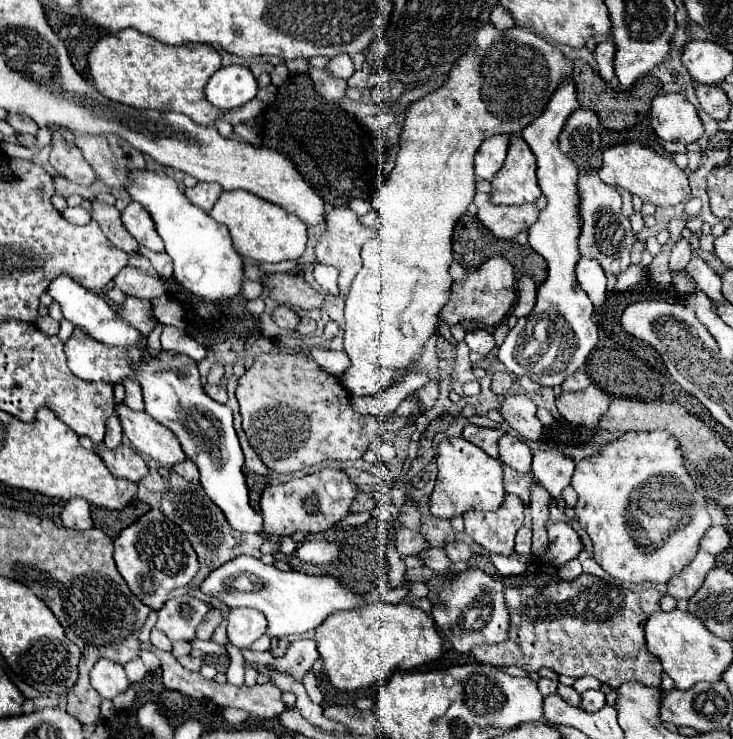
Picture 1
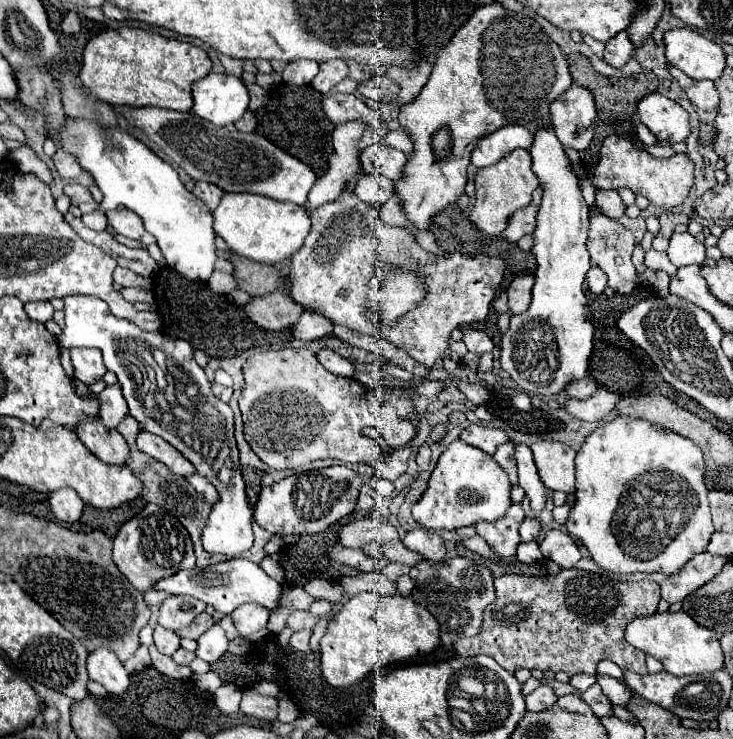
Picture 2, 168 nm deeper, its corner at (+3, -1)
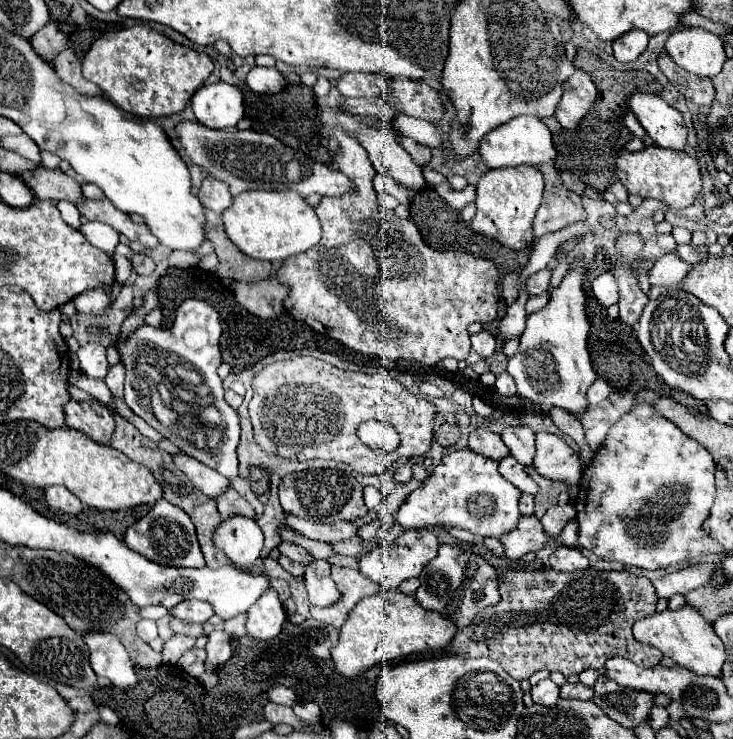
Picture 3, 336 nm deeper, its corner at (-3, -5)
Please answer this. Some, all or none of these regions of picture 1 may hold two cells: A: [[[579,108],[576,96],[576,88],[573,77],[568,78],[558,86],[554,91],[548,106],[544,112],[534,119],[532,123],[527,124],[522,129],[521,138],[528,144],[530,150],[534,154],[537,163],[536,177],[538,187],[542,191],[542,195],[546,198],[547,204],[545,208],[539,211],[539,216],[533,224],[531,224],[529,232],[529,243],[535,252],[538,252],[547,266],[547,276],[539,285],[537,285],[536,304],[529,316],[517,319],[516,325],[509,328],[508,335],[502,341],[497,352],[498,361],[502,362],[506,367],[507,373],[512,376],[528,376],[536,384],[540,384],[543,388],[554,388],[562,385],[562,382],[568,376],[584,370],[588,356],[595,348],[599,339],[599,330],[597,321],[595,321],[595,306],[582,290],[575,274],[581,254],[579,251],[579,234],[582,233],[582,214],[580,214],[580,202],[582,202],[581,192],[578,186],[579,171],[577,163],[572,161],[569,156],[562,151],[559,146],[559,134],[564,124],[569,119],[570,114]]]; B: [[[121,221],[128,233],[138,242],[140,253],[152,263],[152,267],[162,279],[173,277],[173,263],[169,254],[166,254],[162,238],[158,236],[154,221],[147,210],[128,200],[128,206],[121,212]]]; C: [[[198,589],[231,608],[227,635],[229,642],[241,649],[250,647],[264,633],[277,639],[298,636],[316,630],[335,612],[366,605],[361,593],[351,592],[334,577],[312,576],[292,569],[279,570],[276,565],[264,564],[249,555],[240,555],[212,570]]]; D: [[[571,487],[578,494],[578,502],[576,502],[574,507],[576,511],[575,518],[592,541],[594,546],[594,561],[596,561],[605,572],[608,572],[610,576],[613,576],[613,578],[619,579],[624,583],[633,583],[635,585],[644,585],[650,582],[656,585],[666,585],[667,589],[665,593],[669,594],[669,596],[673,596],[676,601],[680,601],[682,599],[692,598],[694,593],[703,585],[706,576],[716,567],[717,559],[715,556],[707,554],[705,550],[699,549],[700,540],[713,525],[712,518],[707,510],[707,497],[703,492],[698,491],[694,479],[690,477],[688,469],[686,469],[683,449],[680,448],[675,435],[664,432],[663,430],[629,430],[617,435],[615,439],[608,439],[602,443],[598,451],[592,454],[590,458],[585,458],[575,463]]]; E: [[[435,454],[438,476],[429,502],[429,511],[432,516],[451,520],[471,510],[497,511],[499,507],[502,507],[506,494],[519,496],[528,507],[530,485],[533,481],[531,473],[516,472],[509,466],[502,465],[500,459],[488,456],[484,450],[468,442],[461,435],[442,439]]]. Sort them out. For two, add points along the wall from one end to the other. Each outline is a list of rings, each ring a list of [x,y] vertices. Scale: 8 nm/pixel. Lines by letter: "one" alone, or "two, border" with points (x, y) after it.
A: one
B: two, border (140, 248), (145, 246), (149, 250), (165, 251)
C: two, border (231, 609), (238, 606), (254, 607), (257, 609), (265, 618), (265, 632)
D: two, border (699, 549), (695, 556), (666, 584)
E: two, border (502, 465), (503, 487), (507, 493)

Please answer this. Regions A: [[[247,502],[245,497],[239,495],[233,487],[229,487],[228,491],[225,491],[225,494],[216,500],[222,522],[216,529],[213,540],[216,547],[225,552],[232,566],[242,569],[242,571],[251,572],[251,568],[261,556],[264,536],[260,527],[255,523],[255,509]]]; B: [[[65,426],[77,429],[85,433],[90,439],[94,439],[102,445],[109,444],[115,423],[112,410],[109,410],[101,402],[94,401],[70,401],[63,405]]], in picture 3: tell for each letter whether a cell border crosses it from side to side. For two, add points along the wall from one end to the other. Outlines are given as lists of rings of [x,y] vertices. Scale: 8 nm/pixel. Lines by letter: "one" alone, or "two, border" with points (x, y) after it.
A: two, border (222, 520), (233, 515), (241, 515), (254, 520)
B: one

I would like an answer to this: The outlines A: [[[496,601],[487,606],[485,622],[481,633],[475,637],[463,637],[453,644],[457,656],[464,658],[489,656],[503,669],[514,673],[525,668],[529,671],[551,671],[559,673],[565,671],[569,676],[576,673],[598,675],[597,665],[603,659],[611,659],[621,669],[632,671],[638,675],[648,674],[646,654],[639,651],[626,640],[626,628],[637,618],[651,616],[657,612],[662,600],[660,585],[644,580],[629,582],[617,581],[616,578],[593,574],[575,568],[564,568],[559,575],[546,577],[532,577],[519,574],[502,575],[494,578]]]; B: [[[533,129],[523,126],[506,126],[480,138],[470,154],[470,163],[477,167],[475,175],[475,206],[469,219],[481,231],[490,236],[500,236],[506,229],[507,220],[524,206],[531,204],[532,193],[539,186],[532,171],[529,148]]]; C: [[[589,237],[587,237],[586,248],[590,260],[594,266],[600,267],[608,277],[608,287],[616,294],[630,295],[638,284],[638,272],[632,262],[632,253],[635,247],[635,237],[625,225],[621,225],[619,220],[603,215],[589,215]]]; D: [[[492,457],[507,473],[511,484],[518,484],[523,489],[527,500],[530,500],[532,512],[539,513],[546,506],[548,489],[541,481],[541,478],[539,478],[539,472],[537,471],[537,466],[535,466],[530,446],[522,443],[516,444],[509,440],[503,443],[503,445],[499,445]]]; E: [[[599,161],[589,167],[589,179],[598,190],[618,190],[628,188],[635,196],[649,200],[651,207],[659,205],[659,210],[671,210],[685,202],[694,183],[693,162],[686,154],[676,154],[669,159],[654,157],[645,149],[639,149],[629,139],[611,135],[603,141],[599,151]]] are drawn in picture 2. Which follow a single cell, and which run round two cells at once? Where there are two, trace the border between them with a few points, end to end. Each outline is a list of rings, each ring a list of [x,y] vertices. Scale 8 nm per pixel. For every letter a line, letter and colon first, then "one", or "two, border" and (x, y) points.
A: one
B: two, border (527, 150), (522, 147), (514, 148), (494, 164), (478, 169)
C: one
D: two, border (516, 444), (515, 460), (518, 483)
E: one

